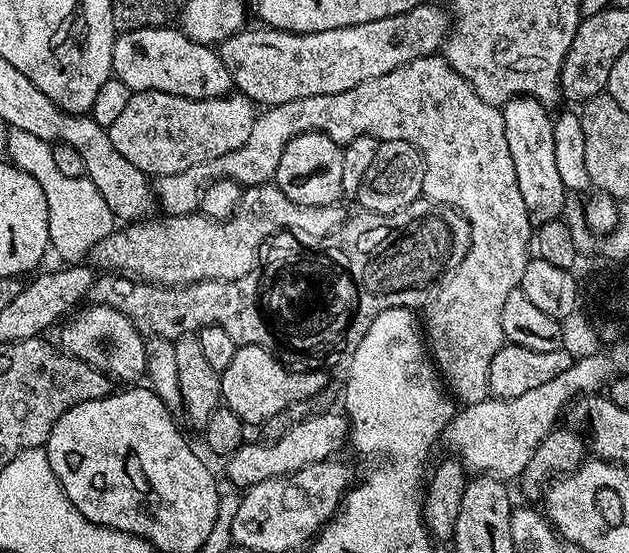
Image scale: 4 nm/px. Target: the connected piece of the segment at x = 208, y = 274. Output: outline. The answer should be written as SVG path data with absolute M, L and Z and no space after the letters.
M274 183L250 185L241 192L240 202L230 217L213 219L197 211L177 217L164 215L161 221L141 219L128 223L113 229L102 243L95 245L90 261L97 270L131 275L155 285L229 281L253 272L257 268L256 256L260 248L283 229L293 229L308 237L328 237L335 229L337 232L346 220L346 213L340 208L339 204L299 205L294 199L286 199Z

